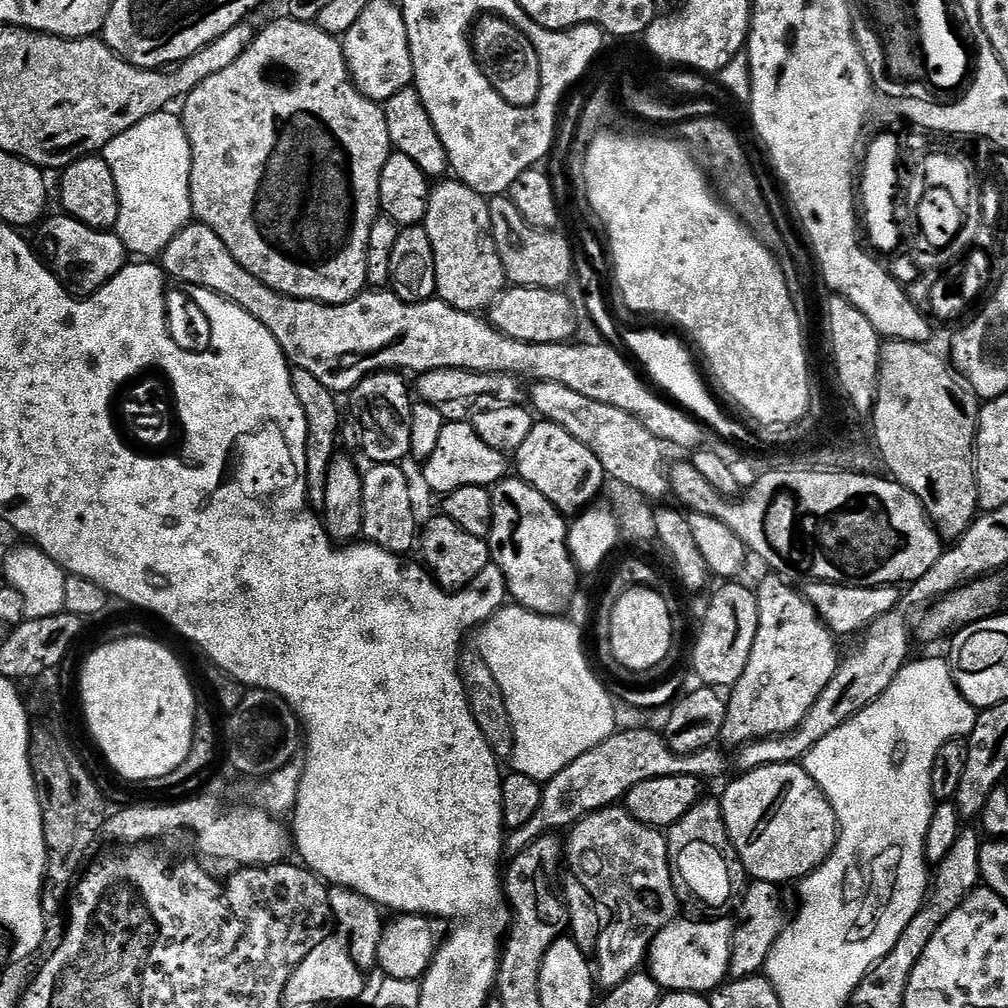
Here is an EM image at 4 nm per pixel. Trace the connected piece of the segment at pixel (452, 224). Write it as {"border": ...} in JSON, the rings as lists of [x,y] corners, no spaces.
{"border":[[[444,178],[437,184],[440,185],[437,188],[435,185],[429,191],[428,209],[422,221],[422,226],[430,238],[430,246],[434,250],[436,296],[445,300],[450,307],[463,312],[483,313],[492,307],[492,304],[499,299],[506,288],[502,258],[498,254],[498,246],[492,237],[488,200],[455,178]]]}

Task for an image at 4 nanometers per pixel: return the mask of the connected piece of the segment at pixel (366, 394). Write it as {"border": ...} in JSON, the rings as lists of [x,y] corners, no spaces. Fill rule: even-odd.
{"border":[[[396,370],[371,372],[350,393],[352,416],[360,423],[360,448],[372,464],[400,464],[409,459],[412,451],[410,430],[414,400],[410,395],[409,381],[407,384],[403,378]]]}

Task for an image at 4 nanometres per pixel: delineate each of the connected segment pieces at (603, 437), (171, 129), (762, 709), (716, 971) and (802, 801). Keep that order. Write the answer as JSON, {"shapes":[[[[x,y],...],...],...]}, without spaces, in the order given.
{"shapes":[[[[542,380],[533,383],[531,387],[531,411],[540,420],[548,420],[574,434],[574,438],[578,438],[582,446],[590,446],[609,479],[638,490],[645,498],[654,502],[667,497],[670,480],[666,464],[664,468],[663,445],[633,415],[619,410],[618,407],[595,402],[592,398],[586,398],[586,394],[578,394],[575,390],[570,390],[570,386],[562,386],[558,382]]],[[[156,112],[130,130],[118,134],[102,149],[116,187],[114,231],[129,253],[156,258],[193,219],[190,198],[192,147],[179,115]]],[[[768,574],[759,581],[764,586],[764,592],[755,592],[756,601],[760,609],[758,610],[758,634],[754,638],[754,650],[750,650],[750,662],[746,662],[745,673],[742,678],[738,678],[738,682],[732,685],[730,695],[727,697],[727,708],[725,710],[725,724],[721,728],[720,737],[721,741],[725,741],[731,746],[739,746],[748,744],[751,740],[764,740],[767,736],[784,736],[788,732],[792,732],[802,722],[802,718],[806,718],[806,714],[814,706],[814,702],[818,702],[818,694],[822,694],[822,690],[826,690],[826,686],[834,678],[836,669],[841,663],[842,656],[836,653],[837,637],[820,621],[820,615],[814,610],[814,606],[809,602],[807,596],[803,591],[797,590],[796,592],[791,583],[785,582],[775,574]]],[[[720,918],[708,919],[712,920],[671,920],[658,935],[651,938],[646,972],[665,993],[711,994],[729,979],[733,925],[723,924]]],[[[803,763],[762,766],[735,778],[737,780],[722,795],[724,821],[740,861],[744,863],[744,871],[753,881],[765,880],[771,884],[787,886],[791,880],[799,882],[826,863],[836,849],[836,815],[824,797],[824,791],[817,786],[814,778],[810,778]]]]}

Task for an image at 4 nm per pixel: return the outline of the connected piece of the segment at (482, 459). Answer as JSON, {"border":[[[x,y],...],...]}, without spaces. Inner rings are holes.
{"border":[[[448,422],[445,423],[442,434],[438,437],[438,446],[434,446],[434,454],[423,461],[424,480],[439,494],[447,494],[458,490],[462,486],[478,486],[479,488],[488,488],[495,486],[505,479],[510,464],[506,461],[505,453],[494,450],[486,446],[471,423],[468,422]]]}

